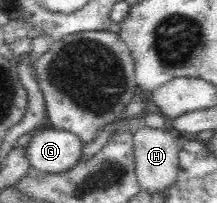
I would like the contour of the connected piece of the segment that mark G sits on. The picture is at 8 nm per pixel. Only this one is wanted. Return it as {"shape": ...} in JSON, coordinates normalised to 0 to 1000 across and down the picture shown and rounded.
{"shape":[[[217,616],[138,655],[92,704],[111,719],[111,764],[143,833],[203,857],[276,852],[336,828],[378,764],[387,709],[359,670]]]}

